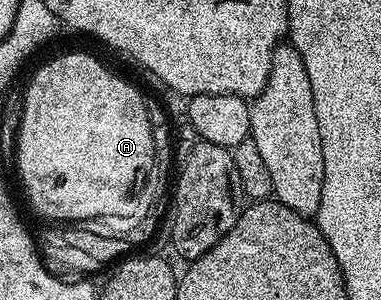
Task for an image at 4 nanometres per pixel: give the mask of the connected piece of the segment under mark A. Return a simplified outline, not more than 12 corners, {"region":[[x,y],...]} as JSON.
{"region":[[85,51],[25,91],[17,171],[57,221],[120,221],[149,103]]}

